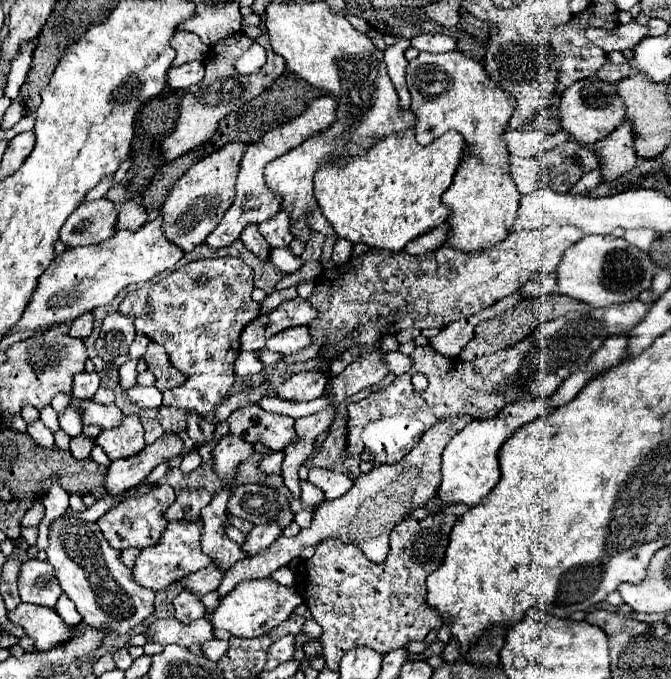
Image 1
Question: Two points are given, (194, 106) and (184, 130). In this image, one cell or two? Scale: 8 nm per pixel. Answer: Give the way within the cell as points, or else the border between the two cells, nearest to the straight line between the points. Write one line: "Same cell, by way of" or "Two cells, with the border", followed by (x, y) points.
Same cell, by way of (193, 121)

